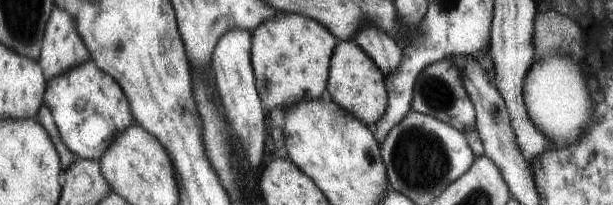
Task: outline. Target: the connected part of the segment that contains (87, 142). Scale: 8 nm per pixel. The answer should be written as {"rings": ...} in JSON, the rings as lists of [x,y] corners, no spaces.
{"rings":[[[92,58],[47,81],[44,105],[50,108],[66,147],[82,159],[100,161],[116,135],[135,122],[122,88],[108,73],[100,71]]]}

